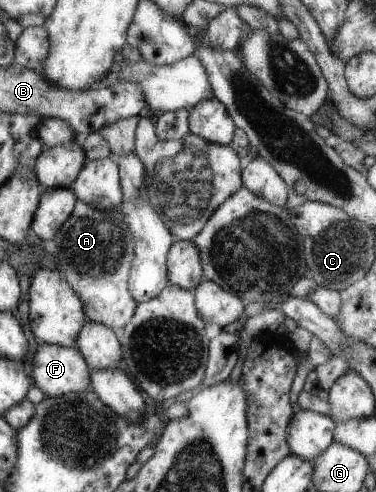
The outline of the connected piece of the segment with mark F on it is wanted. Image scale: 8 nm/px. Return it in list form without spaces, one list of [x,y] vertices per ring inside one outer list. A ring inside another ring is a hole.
[[[40,343],[33,357],[35,388],[46,396],[57,398],[69,392],[80,392],[90,389],[91,368],[77,348],[55,344]]]

